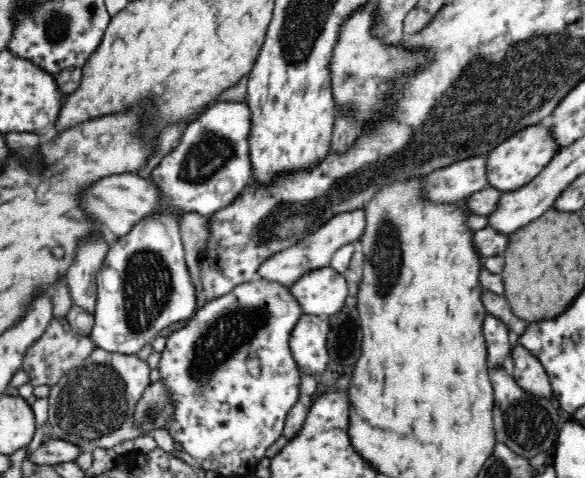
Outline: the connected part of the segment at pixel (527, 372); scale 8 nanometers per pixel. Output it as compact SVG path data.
M519 343L512 345L510 355L513 359L513 378L518 385L531 395L551 397L551 383L541 361Z

